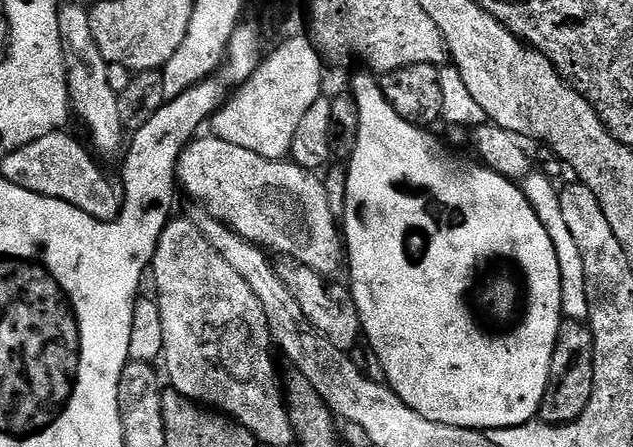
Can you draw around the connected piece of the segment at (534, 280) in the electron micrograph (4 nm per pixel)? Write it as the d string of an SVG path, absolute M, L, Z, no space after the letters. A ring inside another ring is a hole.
M362 73L351 79L350 90L359 107L357 145L353 149L347 167L347 192L341 207L341 238L345 244L345 263L351 266L349 290L357 305L362 338L367 339L375 354L378 370L385 373L387 386L392 393L413 413L421 413L429 421L437 421L454 427L472 429L494 429L516 427L532 422L538 416L539 407L547 392L547 382L553 361L553 349L557 341L560 323L564 322L561 305L561 269L557 266L557 249L545 233L545 225L533 213L533 205L525 197L522 186L516 180L506 179L478 161L466 163L443 148L439 139L434 139L430 130L416 127L405 121L385 101L380 80L374 74Z

